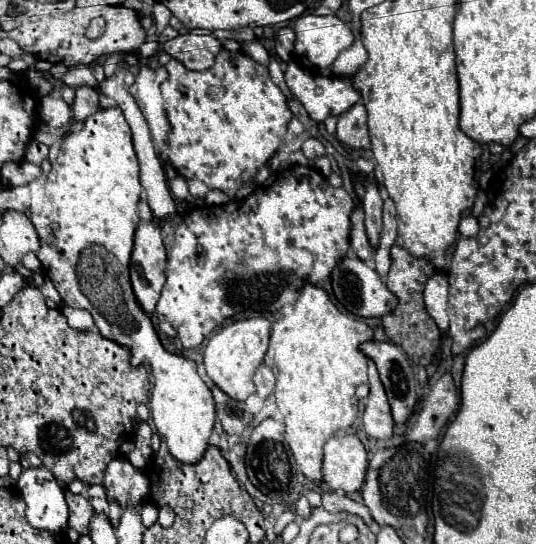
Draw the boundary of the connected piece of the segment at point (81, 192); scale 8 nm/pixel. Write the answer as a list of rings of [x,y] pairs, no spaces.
[[[101,108],[89,116],[83,130],[65,138],[51,174],[31,206],[31,224],[39,236],[39,252],[35,254],[67,306],[87,310],[103,338],[143,352],[155,378],[149,394],[153,424],[165,438],[171,454],[181,462],[193,464],[209,444],[215,402],[197,372],[197,362],[165,348],[151,316],[139,308],[131,288],[129,262],[143,186],[139,182],[131,128],[123,112],[119,108]]]

